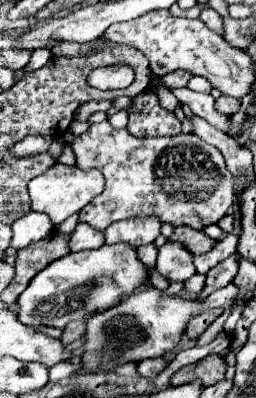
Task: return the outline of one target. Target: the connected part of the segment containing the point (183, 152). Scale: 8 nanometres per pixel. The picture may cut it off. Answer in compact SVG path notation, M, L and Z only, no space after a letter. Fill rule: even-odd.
M108 121L94 123L86 133L72 141L72 151L76 155L76 167L98 169L106 177L106 189L102 193L104 201L90 201L78 215L82 223L104 231L108 225L130 219L130 217L158 217L160 223L170 223L174 227L186 225L192 229L204 229L218 223L232 205L232 173L224 165L222 153L206 145L196 135L174 135L174 137L144 137L138 139L128 133L128 129L114 129ZM90 135L102 135L96 143L90 143Z

